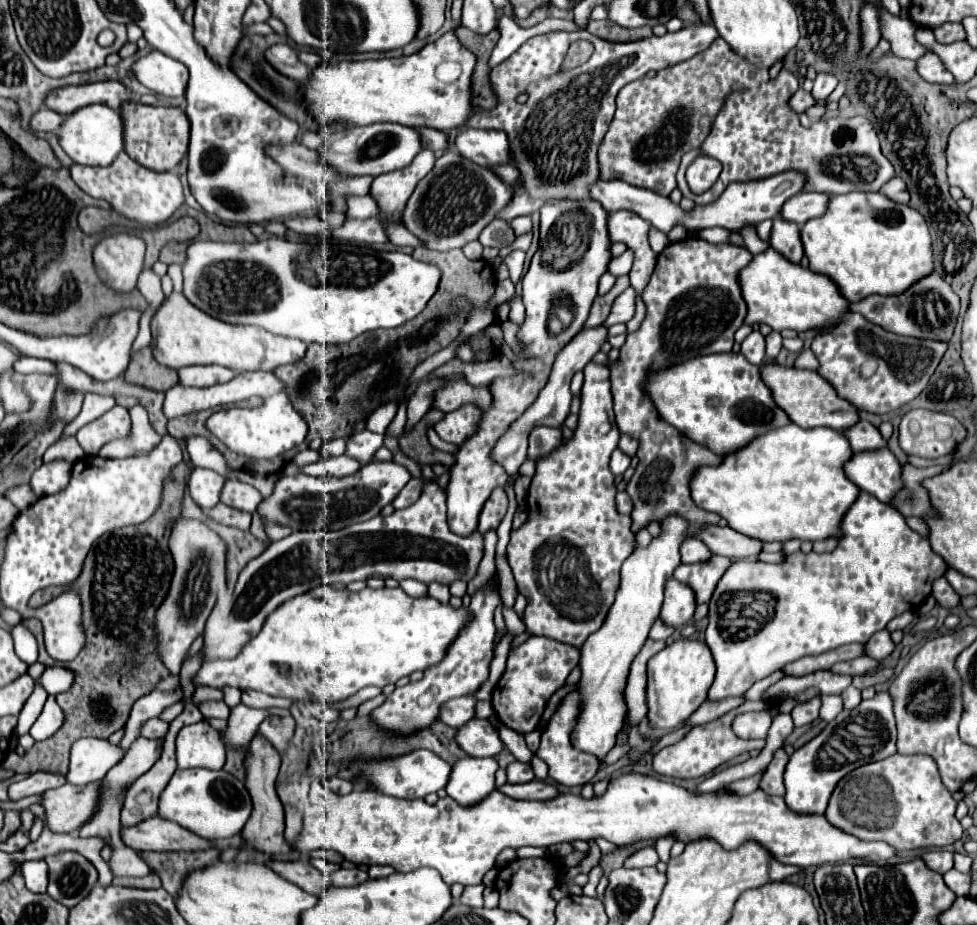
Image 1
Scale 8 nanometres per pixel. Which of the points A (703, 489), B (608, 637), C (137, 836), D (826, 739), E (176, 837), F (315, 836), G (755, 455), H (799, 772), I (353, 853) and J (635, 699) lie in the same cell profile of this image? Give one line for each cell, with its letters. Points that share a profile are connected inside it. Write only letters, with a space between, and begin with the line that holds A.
A G
B
C E
D H
F I
J

